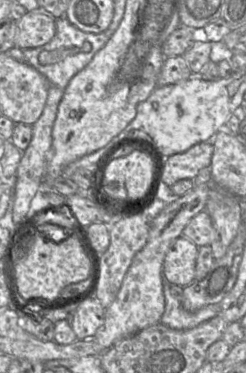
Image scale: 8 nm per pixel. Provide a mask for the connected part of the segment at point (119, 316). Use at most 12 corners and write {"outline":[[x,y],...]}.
{"outline":[[210,184],[150,220],[95,339],[104,350],[160,322],[165,256]]}

